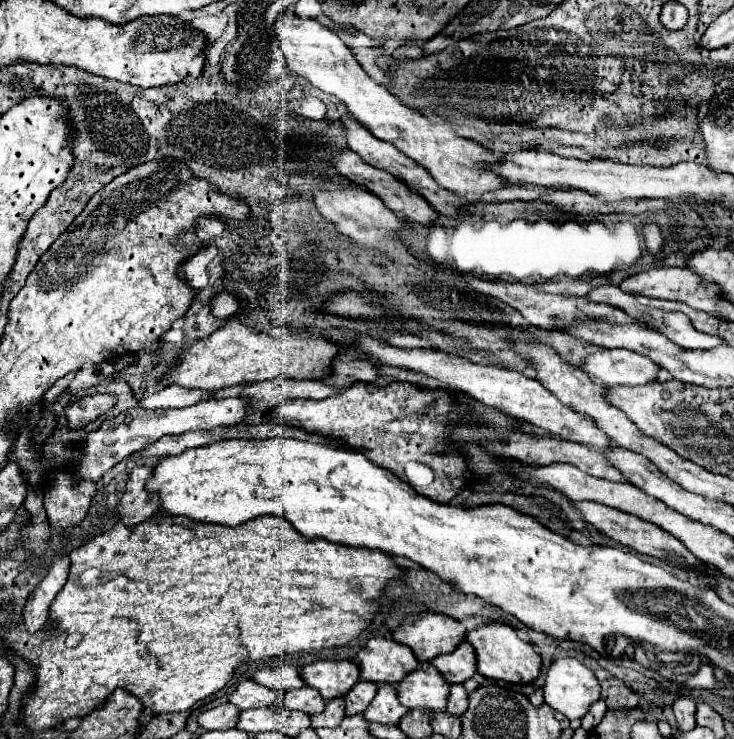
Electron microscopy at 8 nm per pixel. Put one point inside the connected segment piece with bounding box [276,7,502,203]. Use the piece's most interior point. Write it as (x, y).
(316, 53)

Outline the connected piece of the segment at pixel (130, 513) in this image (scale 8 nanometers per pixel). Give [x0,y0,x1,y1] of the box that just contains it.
[118,465,160,525]

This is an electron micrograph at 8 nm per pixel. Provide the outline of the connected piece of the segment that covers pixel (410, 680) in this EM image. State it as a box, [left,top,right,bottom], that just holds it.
[398,665,448,711]

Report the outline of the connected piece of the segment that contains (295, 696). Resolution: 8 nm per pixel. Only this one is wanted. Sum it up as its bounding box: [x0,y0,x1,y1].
[278,685,326,715]

